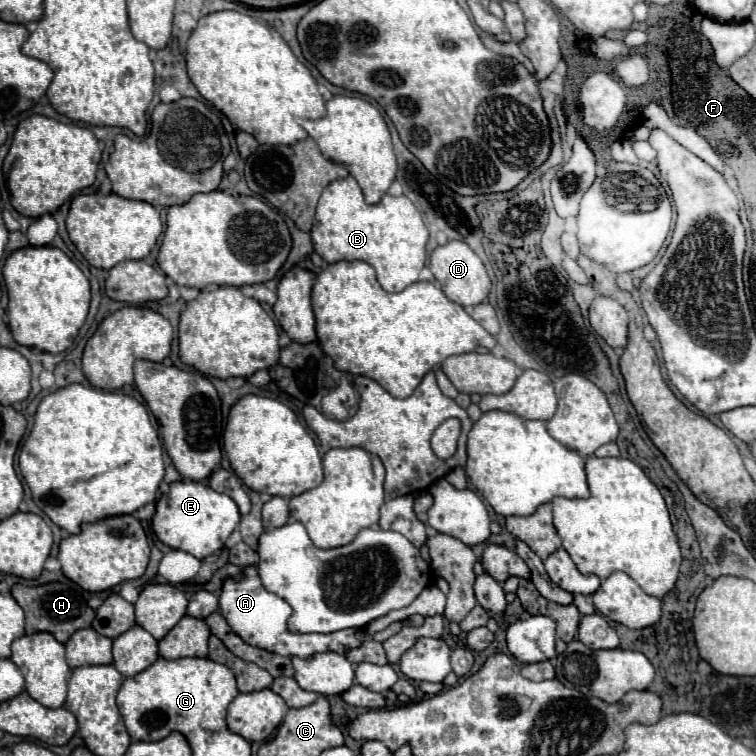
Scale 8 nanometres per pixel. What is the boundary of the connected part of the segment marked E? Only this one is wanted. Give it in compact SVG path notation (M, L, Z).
M182 480L172 482L170 492L156 502L152 528L162 544L174 550L190 552L192 556L198 556L198 560L204 560L206 556L220 552L224 548L228 536L238 526L238 522L240 512L230 496L214 492L210 486L202 482Z

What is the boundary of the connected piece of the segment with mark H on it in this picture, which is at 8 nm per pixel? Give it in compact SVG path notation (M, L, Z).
M50 582L44 586L24 586L24 584L14 584L12 596L18 602L18 606L26 614L26 634L36 634L36 632L48 632L52 634L60 644L66 644L68 638L82 628L90 628L94 622L94 610L86 606L84 590L78 588L76 584L60 584L60 582Z

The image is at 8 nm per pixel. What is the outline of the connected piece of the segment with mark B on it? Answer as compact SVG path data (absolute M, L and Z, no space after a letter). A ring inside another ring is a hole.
M348 176L346 180L334 180L332 184L328 184L326 188L324 188L324 192L322 192L322 196L320 196L320 202L318 202L318 208L316 208L316 218L314 218L314 224L312 224L312 244L314 244L314 252L316 254L320 254L320 258L324 260L324 262L328 262L328 264L334 264L334 262L340 262L340 260L362 260L362 262L368 262L374 270L376 270L376 276L378 276L378 282L380 282L380 286L386 290L386 292L402 292L406 286L410 286L410 284L416 284L416 282L423 282L422 280L422 272L428 268L428 272L430 272L430 276L432 276L432 280L427 281L436 281L434 278L434 274L432 274L432 270L430 270L430 256L432 256L432 252L438 248L438 246L444 246L444 244L448 244L448 242L452 242L452 240L448 240L448 236L442 232L442 230L438 230L438 232L430 232L430 228L428 228L428 222L424 220L424 216L422 216L422 212L420 210L416 210L414 208L414 204L410 204L410 200L406 200L406 196L403 196L404 189L400 191L400 196L390 196L390 194L384 194L384 198L378 202L378 204L366 204L364 202L364 196L362 196L362 190L360 190L360 186L358 186L358 182L352 178L352 176Z

